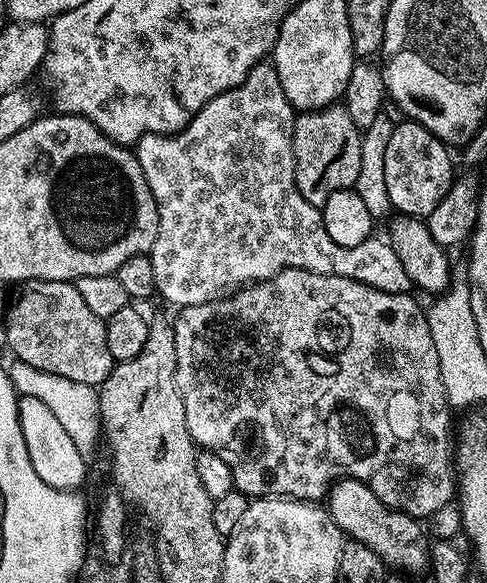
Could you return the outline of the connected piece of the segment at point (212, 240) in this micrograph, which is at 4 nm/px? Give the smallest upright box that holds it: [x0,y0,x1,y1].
[134,63,412,307]

